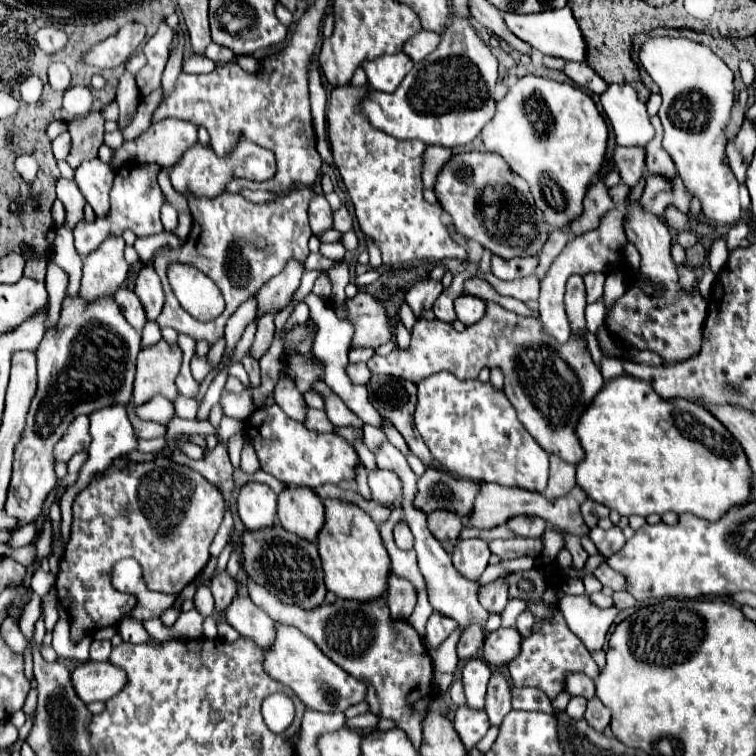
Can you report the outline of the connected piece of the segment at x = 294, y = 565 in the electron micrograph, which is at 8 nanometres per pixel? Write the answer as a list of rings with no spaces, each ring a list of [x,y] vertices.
[[[271,526],[265,530],[245,530],[239,538],[237,550],[241,552],[241,564],[247,578],[253,578],[259,586],[265,586],[273,596],[285,604],[295,604],[301,608],[315,608],[325,600],[323,568],[313,542],[289,534],[283,526]]]

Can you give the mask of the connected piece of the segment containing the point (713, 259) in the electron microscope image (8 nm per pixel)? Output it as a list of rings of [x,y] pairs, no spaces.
[[[725,236],[715,238],[713,244],[711,244],[711,250],[709,250],[709,266],[711,266],[711,270],[713,270],[715,274],[723,268],[725,260],[727,260],[727,252],[729,252],[729,250],[727,250]]]

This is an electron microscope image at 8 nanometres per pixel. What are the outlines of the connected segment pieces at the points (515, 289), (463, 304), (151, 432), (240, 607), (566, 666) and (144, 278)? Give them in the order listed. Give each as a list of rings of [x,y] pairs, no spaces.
[[[493,274],[483,276],[483,278],[487,278],[499,294],[523,302],[537,300],[540,294],[540,281],[534,275],[514,281],[499,281]]]
[[[465,294],[461,298],[457,298],[455,302],[455,312],[457,312],[457,318],[471,326],[475,322],[479,322],[483,316],[485,316],[485,302],[479,298],[479,296],[471,296],[471,294]]]
[[[127,406],[127,412],[129,412],[129,418],[135,426],[135,432],[139,438],[159,438],[159,436],[165,436],[167,434],[167,426],[163,424],[157,424],[157,422],[143,422],[139,420],[135,414],[133,414],[133,408]]]
[[[237,596],[231,606],[225,610],[227,622],[243,636],[253,638],[259,648],[267,650],[275,638],[275,622],[251,602],[247,596]]]
[[[561,614],[553,622],[537,622],[535,632],[523,640],[521,652],[515,660],[509,662],[509,674],[515,686],[533,686],[543,690],[551,700],[565,690],[565,674],[583,672],[589,678],[599,676],[599,668],[593,662],[585,644],[567,628]]]
[[[145,264],[135,280],[135,294],[139,296],[139,300],[145,306],[147,312],[147,320],[155,320],[165,304],[165,296],[161,290],[161,282],[157,272],[153,270],[151,264]]]

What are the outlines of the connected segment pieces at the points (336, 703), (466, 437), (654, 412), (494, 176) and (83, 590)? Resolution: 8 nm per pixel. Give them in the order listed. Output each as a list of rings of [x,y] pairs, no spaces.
[[[277,624],[277,640],[265,652],[265,672],[289,686],[295,696],[311,710],[317,712],[345,712],[349,706],[365,700],[365,684],[357,682],[351,674],[345,674],[333,660],[329,660],[303,632],[293,626]]]
[[[437,372],[417,384],[417,410],[415,428],[423,436],[433,458],[451,474],[469,478],[475,482],[497,482],[503,486],[519,486],[525,490],[543,492],[549,478],[549,456],[547,452],[529,436],[525,426],[519,422],[513,404],[497,390],[491,382],[459,380],[449,372]]]
[[[621,376],[607,382],[583,412],[577,424],[577,436],[585,450],[585,460],[577,464],[577,484],[595,502],[609,510],[617,510],[621,516],[689,512],[717,522],[733,506],[745,506],[751,502],[753,472],[749,470],[745,452],[733,434],[729,434],[729,430],[709,410],[683,398],[663,400],[649,382],[639,378]]]
[[[453,154],[451,160],[439,170],[433,190],[461,236],[479,242],[501,258],[533,256],[541,252],[547,240],[543,212],[537,210],[529,184],[521,176],[513,174],[499,154]]]
[[[157,458],[135,466],[131,464],[123,470],[111,464],[107,472],[103,472],[83,492],[77,494],[73,502],[71,536],[63,558],[59,560],[55,590],[61,606],[69,612],[71,634],[89,634],[105,626],[117,626],[117,622],[121,622],[119,618],[131,612],[137,598],[133,594],[115,590],[111,584],[113,566],[123,558],[135,558],[139,562],[149,590],[167,594],[181,592],[209,562],[209,544],[221,526],[223,510],[225,506],[221,492],[187,466],[175,464],[167,458]]]

